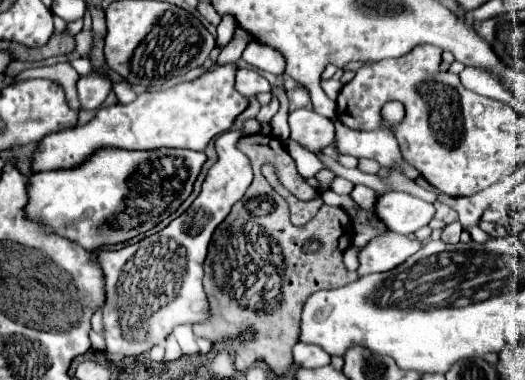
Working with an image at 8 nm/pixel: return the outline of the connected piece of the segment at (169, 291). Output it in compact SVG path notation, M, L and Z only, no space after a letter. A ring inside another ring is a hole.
M230 129L216 139L218 161L210 167L200 195L166 229L118 251L98 251L106 275L104 339L108 353L142 355L154 345L164 343L176 325L194 325L208 321L210 303L202 287L204 261L214 229L228 217L232 205L242 199L252 183L252 167L246 155L236 149L242 131ZM124 271L124 281L120 273Z

